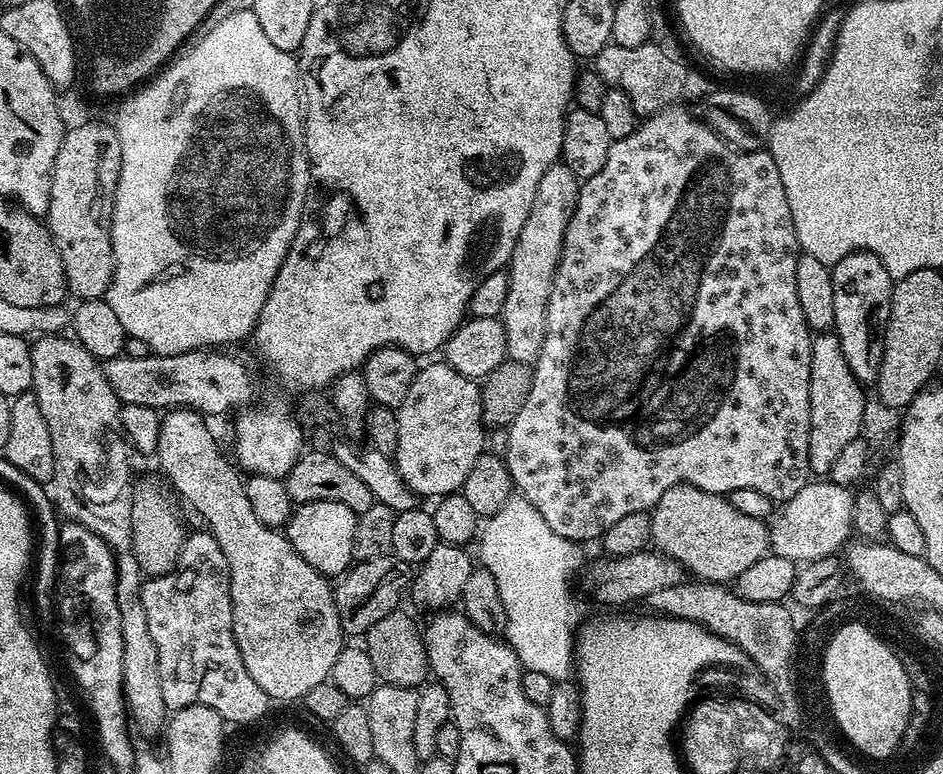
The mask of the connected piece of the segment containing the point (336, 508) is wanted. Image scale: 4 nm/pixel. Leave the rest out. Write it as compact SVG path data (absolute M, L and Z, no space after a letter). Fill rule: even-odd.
M310 502L301 504L293 511L292 517L286 525L288 541L318 570L322 575L329 578L339 578L352 567L354 563L354 526L356 525L357 513L350 510L350 506L342 506L342 502Z

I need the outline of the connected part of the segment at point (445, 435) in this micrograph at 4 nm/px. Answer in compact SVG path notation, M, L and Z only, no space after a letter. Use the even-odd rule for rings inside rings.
M439 363L428 364L425 368L423 365L417 371L414 382L410 382L410 391L407 392L406 399L402 401L402 406L396 409L398 446L394 463L398 474L402 474L402 482L406 482L406 486L410 486L410 490L420 498L439 498L459 493L471 468L486 448L486 425L482 418L480 384L473 377L464 376L458 370L454 370L451 364Z

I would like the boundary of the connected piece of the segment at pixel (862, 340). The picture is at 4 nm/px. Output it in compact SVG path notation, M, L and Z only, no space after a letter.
M852 252L831 265L834 282L834 331L840 340L842 354L861 385L875 385L884 353L884 328L888 324L892 301L891 274L873 252Z

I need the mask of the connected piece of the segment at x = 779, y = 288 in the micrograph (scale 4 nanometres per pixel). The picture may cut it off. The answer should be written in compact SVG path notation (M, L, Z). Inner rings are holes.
M681 106L664 108L655 112L653 116L641 119L634 134L621 140L614 140L610 146L610 154L606 154L606 166L598 170L589 180L580 185L580 197L576 203L574 214L570 218L570 226L566 226L566 238L562 246L560 261L554 274L554 282L548 299L546 310L546 338L542 342L542 354L536 359L532 369L532 385L530 394L526 394L526 403L522 410L518 410L518 418L509 424L506 429L508 445L502 451L515 491L527 498L530 506L546 518L546 526L554 530L554 534L562 534L562 538L570 538L577 542L592 540L601 535L603 529L608 528L618 518L626 518L626 514L648 512L656 507L656 503L675 484L693 484L707 492L727 494L734 490L758 490L766 494L774 502L783 502L794 498L798 490L802 490L810 483L810 469L808 466L808 443L810 442L810 362L812 361L812 337L814 335L806 322L806 314L802 314L802 302L798 302L798 286L796 285L796 258L798 245L796 231L790 214L790 202L786 202L786 190L782 186L782 178L778 174L778 166L774 162L772 153L767 150L761 152L735 152L716 132L711 132L704 124L692 120L692 116Z

